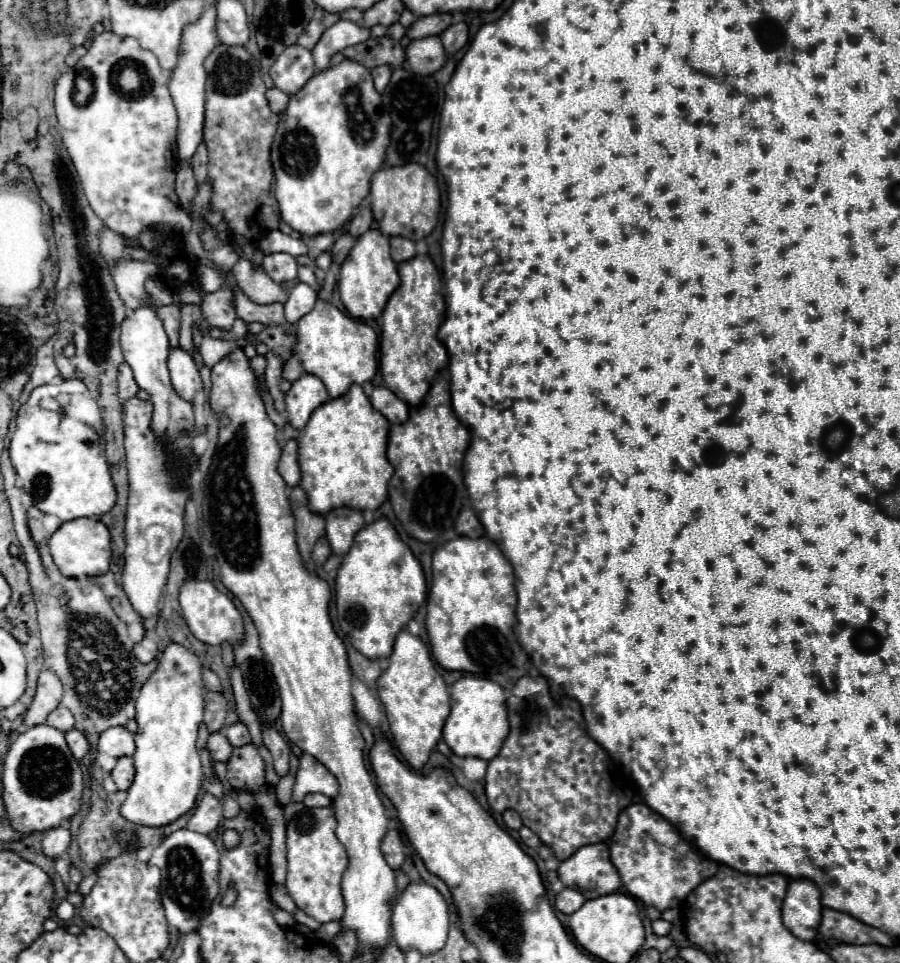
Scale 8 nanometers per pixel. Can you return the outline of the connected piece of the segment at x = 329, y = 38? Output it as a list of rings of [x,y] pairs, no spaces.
[[[340,19],[336,25],[324,31],[318,45],[312,49],[312,55],[316,59],[318,71],[326,71],[330,67],[332,55],[344,51],[346,47],[354,47],[358,43],[364,43],[370,37],[370,31],[364,31],[358,23]]]

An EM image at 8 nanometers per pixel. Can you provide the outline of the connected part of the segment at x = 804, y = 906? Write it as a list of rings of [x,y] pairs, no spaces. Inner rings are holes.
[[[792,879],[782,905],[786,929],[802,941],[812,941],[820,925],[820,891],[810,879]]]

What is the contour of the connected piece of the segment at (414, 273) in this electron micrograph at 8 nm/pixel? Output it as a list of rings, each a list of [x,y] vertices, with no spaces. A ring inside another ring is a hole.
[[[416,255],[398,265],[400,287],[392,293],[382,313],[380,371],[386,387],[404,403],[418,407],[432,387],[436,373],[448,367],[448,351],[436,333],[446,319],[442,277],[428,255]]]

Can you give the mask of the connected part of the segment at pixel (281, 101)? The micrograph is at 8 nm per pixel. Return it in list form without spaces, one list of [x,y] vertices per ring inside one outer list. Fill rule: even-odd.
[[[276,87],[270,89],[270,91],[266,91],[266,97],[268,97],[270,109],[272,109],[274,113],[282,113],[282,111],[288,107],[288,101],[290,101],[290,97],[284,95],[284,91],[276,91]]]

